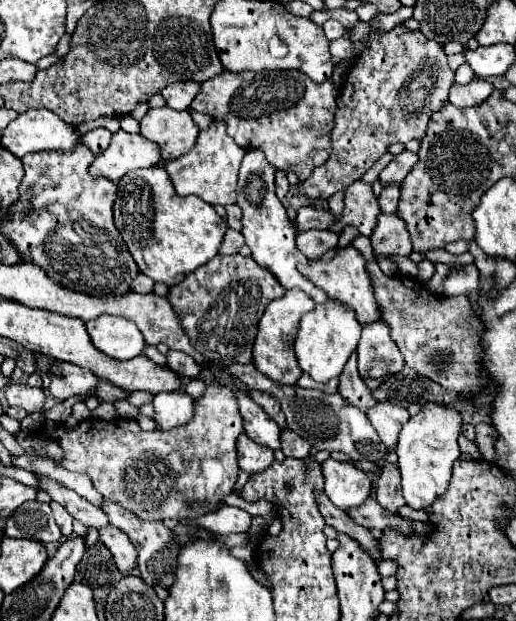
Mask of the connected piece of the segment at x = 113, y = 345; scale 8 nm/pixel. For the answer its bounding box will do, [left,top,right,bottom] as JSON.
[87,315,145,361]

